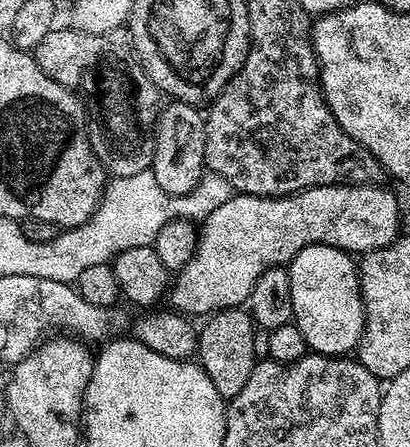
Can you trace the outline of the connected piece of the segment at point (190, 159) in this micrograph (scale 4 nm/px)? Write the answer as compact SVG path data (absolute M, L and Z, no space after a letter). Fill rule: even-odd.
M170 100L158 112L155 126L155 140L153 143L153 164L151 172L155 175L155 183L163 187L173 197L184 197L195 189L206 172L205 163L205 117L200 108L186 105L184 101Z

